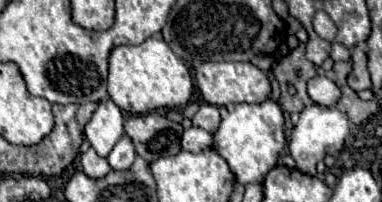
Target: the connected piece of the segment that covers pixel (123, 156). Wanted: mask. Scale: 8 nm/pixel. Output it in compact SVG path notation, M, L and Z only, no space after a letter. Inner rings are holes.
M125 134L125 136L113 146L113 150L109 152L107 162L111 164L113 170L127 170L127 168L133 164L135 156L137 156L135 146L133 146L131 138Z

